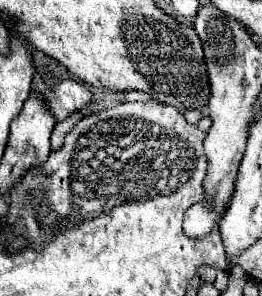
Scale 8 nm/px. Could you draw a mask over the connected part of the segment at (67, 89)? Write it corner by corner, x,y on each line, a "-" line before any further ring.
37,69
33,73
31,87
35,93
39,93
45,99
45,105
57,123
63,121
65,117
69,117
71,113
79,111
93,99
93,91
89,91
83,81
69,77
69,79
61,81
59,85
51,87
45,83
43,75

